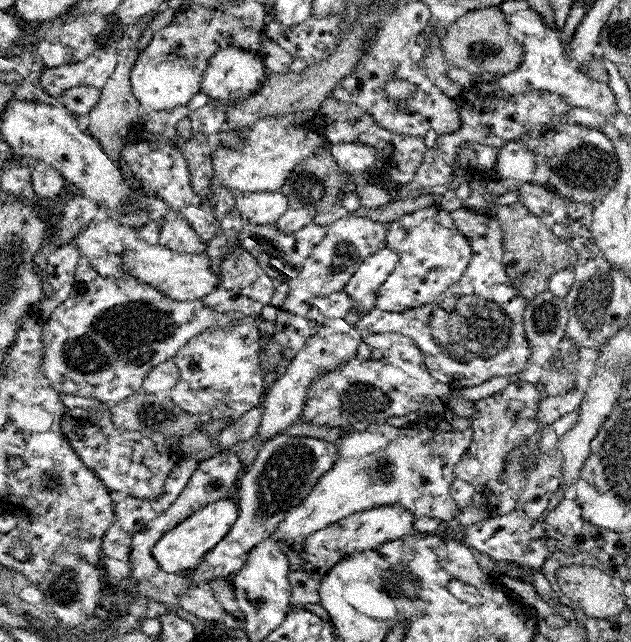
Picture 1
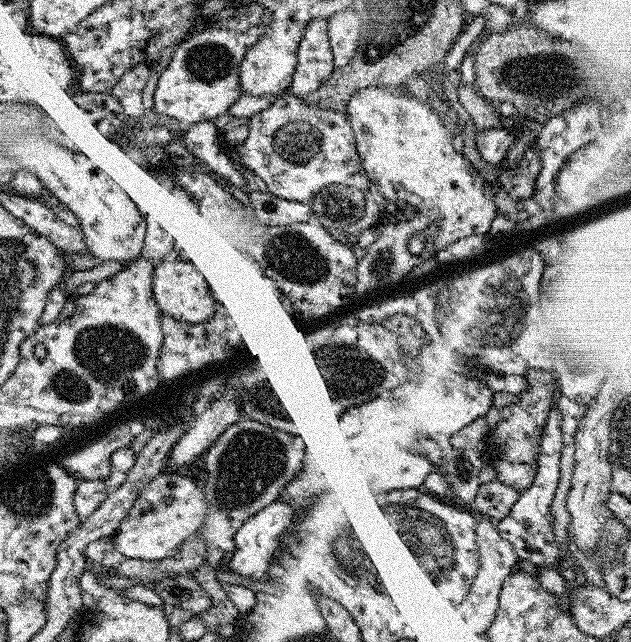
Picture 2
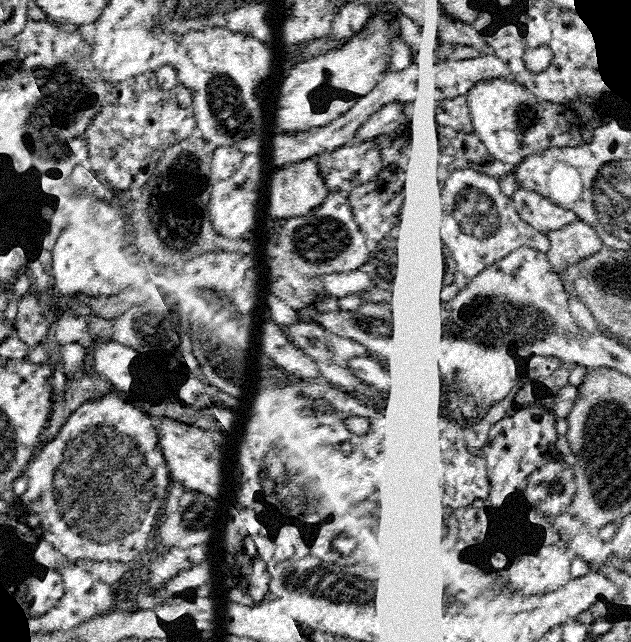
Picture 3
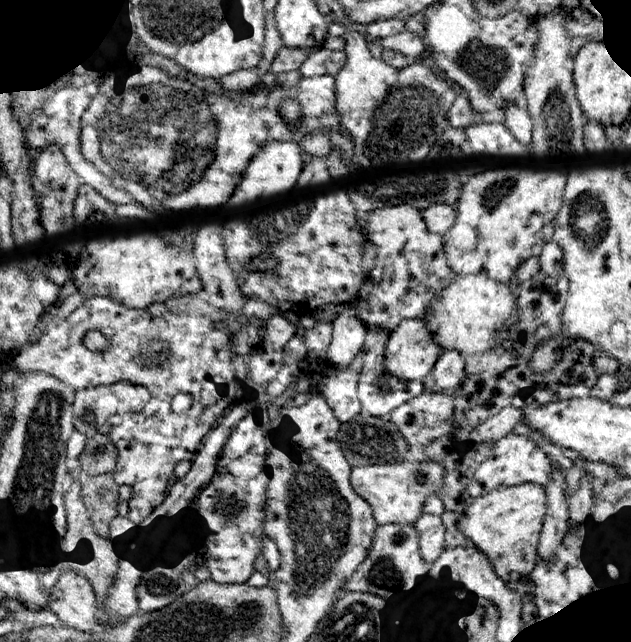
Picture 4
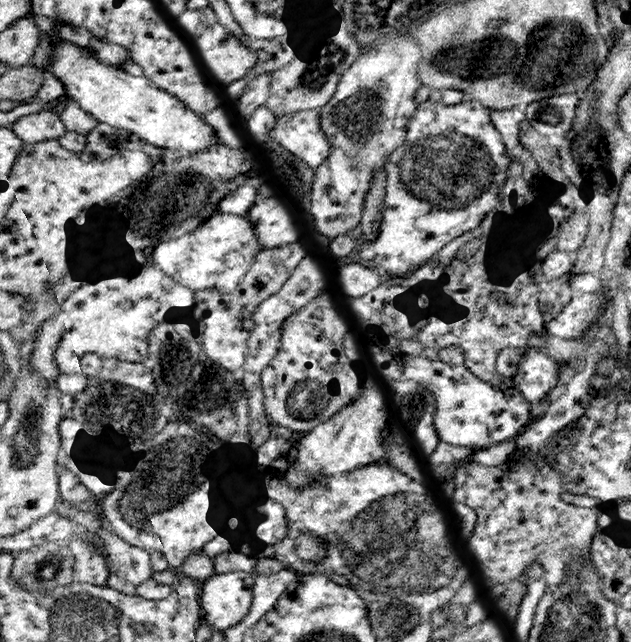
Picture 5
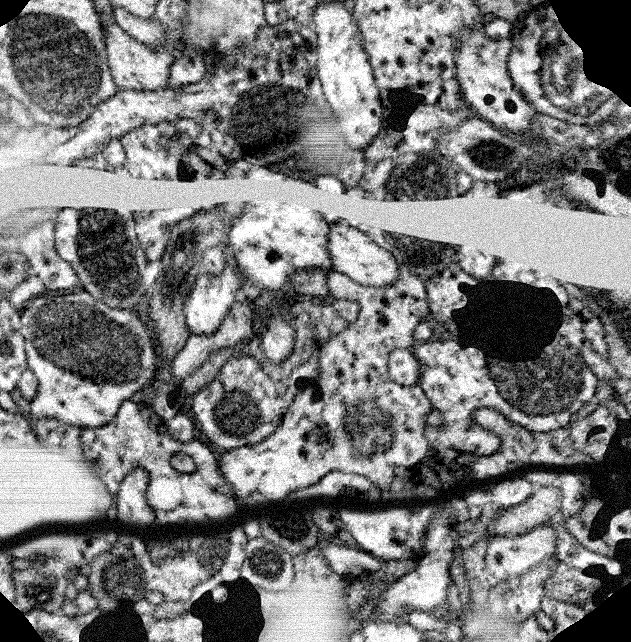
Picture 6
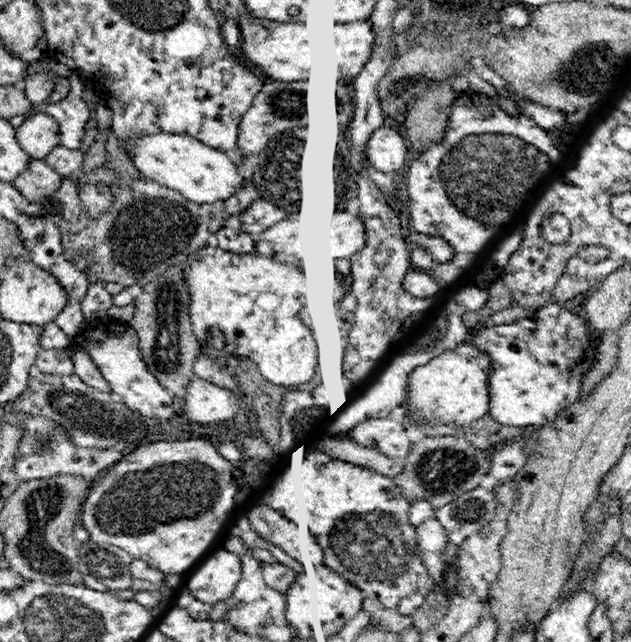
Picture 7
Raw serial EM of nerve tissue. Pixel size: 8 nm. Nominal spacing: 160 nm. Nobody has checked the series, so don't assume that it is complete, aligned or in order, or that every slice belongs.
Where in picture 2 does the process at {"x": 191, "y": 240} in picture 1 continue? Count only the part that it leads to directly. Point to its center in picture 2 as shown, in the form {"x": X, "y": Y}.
{"x": 161, "y": 234}

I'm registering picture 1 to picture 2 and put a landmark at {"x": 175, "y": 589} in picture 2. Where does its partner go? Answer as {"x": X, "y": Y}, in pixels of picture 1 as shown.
{"x": 200, "y": 598}

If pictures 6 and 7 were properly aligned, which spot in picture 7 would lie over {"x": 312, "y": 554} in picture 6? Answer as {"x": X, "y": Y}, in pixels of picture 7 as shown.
{"x": 495, "y": 472}

